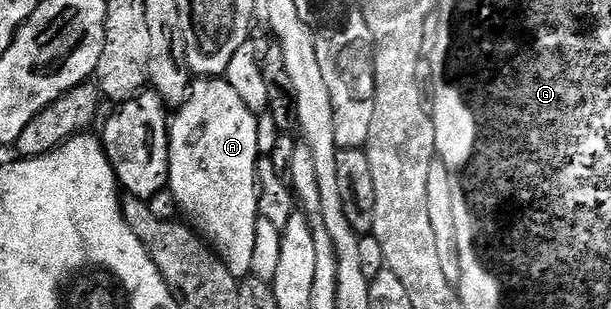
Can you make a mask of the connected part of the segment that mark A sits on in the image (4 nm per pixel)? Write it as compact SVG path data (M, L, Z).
M207 77L204 79L194 80L190 90L189 97L185 100L185 104L180 106L176 115L172 118L169 126L169 183L167 189L174 193L177 200L178 210L185 213L184 220L204 240L210 249L220 257L221 261L231 271L231 275L238 279L244 279L251 274L251 259L255 252L255 227L259 216L259 195L257 183L257 163L262 156L260 143L258 140L259 127L257 126L258 114L251 111L251 107L247 107L247 103L243 103L243 99L239 99L239 94L235 92L235 87L231 87L231 83L220 77Z

